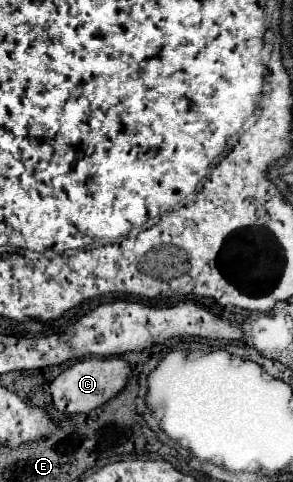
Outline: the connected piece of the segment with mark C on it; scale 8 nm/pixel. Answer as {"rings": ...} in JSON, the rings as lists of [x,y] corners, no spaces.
{"rings":[[[87,358],[69,366],[51,382],[51,396],[55,408],[61,412],[67,414],[91,412],[107,404],[111,398],[115,398],[127,386],[129,378],[131,378],[131,364],[123,358]]]}

